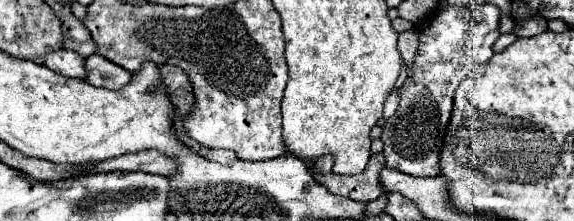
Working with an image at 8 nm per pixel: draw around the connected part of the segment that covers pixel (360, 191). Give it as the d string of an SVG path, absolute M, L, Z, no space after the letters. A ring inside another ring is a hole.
M380 152L380 154L372 154L370 164L358 176L343 176L334 173L320 176L318 174L316 180L318 180L318 184L324 186L326 190L330 190L332 194L340 194L340 196L346 196L350 200L370 202L382 194L378 174L384 166L386 166L386 160L384 160L384 154Z

